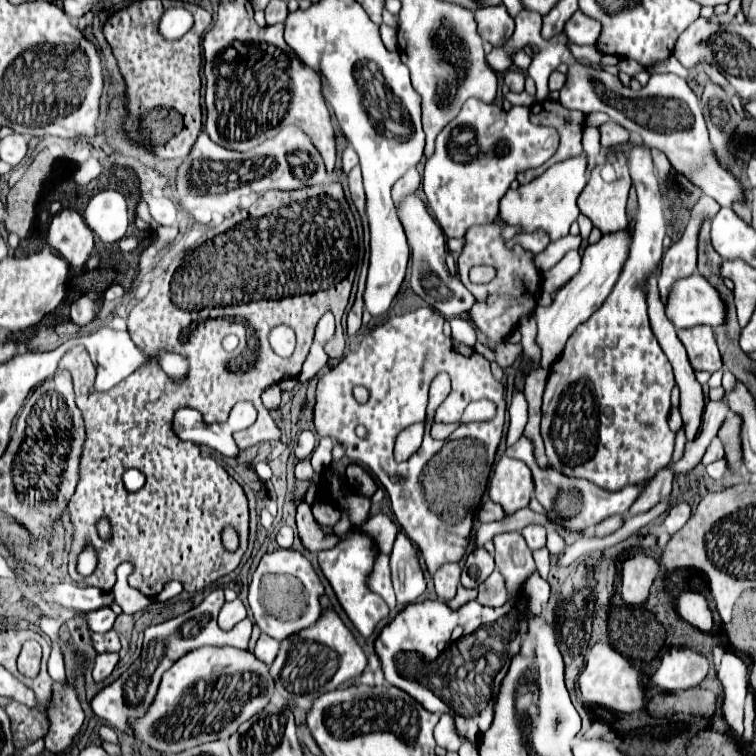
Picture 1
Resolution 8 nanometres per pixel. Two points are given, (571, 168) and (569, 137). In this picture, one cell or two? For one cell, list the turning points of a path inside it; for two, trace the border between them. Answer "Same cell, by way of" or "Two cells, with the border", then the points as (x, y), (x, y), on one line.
Two cells, with the border (521, 184), (530, 183), (538, 175), (544, 173), (548, 167), (554, 165), (554, 163), (565, 161), (583, 152)

